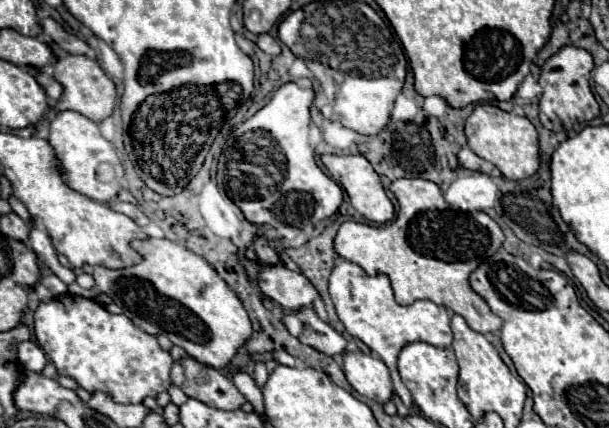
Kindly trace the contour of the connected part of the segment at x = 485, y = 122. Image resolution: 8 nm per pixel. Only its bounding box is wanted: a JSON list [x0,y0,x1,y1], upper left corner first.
[465,104,539,180]

